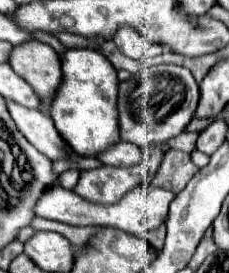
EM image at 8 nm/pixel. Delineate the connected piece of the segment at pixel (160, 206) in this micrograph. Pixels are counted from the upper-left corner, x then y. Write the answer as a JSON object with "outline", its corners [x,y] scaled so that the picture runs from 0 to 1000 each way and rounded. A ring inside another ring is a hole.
{"outline":[[[236,678],[210,700],[192,700],[183,722],[166,729],[166,744],[148,751],[148,788],[271,810],[297,824],[472,824],[472,832],[507,832],[550,853],[629,868],[629,853],[681,839],[690,824],[707,824],[725,810],[725,780],[734,780],[734,758],[760,736],[760,722],[769,722],[769,707],[751,707],[734,692],[672,685],[672,678],[603,678],[576,700],[559,700],[559,714],[541,714],[524,744],[410,751],[410,744],[384,744],[376,729],[349,729],[323,700]]]}

